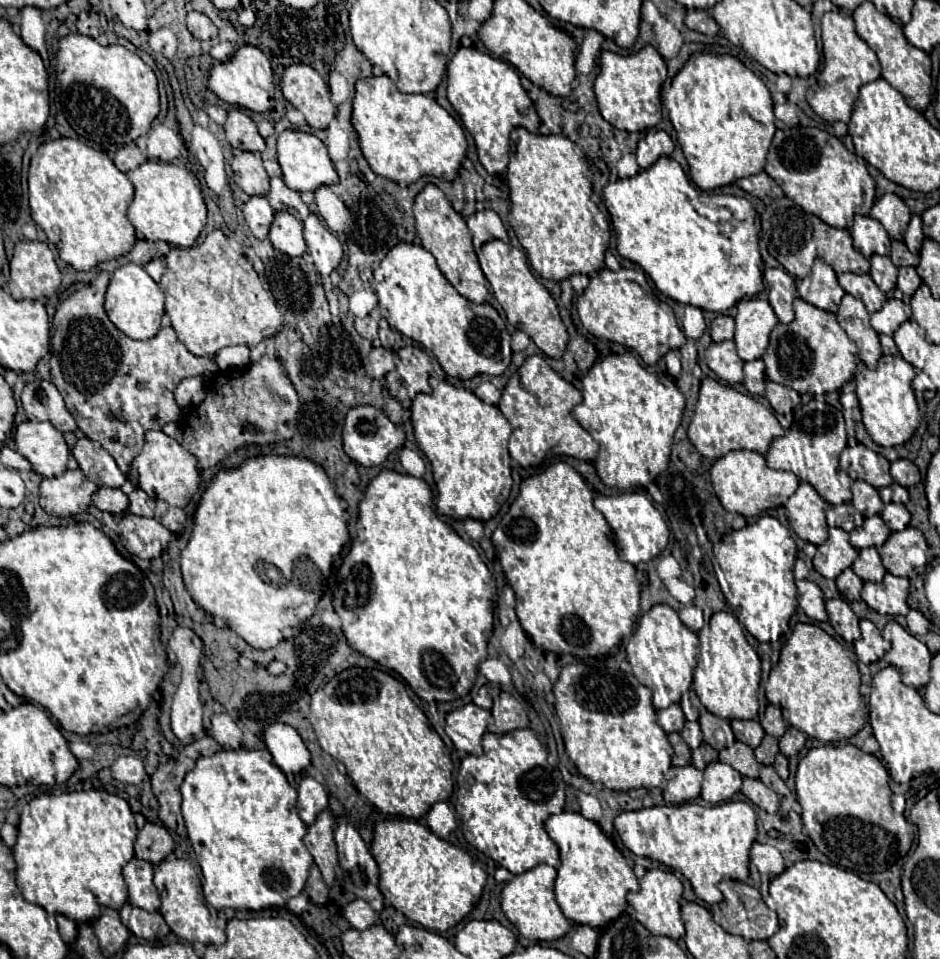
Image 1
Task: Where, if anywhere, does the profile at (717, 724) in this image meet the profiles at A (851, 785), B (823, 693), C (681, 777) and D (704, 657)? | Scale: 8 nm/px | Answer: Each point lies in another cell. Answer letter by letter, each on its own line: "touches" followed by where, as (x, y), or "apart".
A: apart
B: apart
C: apart
D: touches (716, 715)

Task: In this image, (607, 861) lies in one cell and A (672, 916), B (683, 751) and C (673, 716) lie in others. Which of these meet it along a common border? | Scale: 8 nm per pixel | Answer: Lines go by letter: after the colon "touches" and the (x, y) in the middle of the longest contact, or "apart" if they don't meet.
A: touches (633, 891)
B: apart
C: apart

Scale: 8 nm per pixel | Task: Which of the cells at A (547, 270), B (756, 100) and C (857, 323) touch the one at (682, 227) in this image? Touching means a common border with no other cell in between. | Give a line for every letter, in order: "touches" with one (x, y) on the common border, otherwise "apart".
A: touches (610, 224)
B: touches (704, 190)
C: apart

